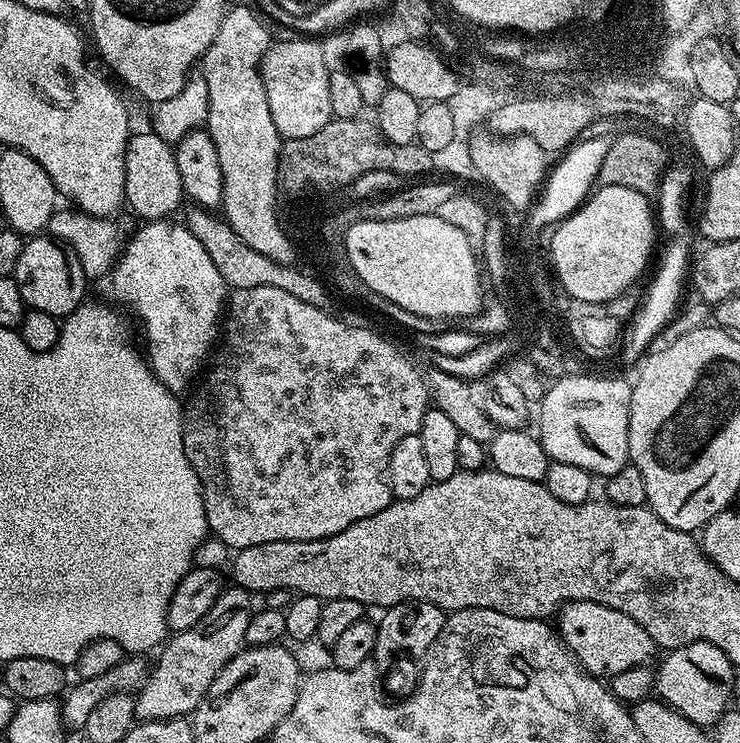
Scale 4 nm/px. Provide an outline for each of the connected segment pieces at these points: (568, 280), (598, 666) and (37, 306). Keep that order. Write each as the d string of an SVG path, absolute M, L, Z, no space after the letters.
M600 186L572 215L555 225L550 264L555 279L560 279L573 301L606 302L637 283L652 252L652 235L658 232L654 208L648 202L649 197L638 190Z
M575 600L564 605L558 613L558 635L568 651L583 666L584 671L597 678L611 678L639 664L647 665L648 659L658 652L658 645L622 610L614 610L598 602Z
M51 234L33 235L23 241L14 275L25 305L33 312L57 318L70 315L85 303L84 291L90 284L90 278L82 270L82 262L71 244L58 240Z

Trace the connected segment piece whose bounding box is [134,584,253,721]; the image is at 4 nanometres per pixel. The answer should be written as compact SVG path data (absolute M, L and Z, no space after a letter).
M235 584L225 587L213 606L192 629L175 633L159 651L147 680L135 693L136 719L173 720L191 715L213 684L217 674L245 645L246 629L253 613L252 596Z

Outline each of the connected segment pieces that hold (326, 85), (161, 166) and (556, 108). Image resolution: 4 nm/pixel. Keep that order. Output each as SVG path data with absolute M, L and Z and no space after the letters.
M316 38L276 40L269 43L260 64L266 102L270 102L270 118L274 118L274 126L284 140L318 134L334 118L330 110L330 63L320 44L323 43Z
M159 131L136 132L128 137L126 146L126 186L124 199L127 207L133 208L141 217L141 221L162 220L173 215L172 211L185 199L182 178L178 174L176 150Z
M564 92L561 96L528 96L499 107L486 117L486 124L498 136L529 136L549 154L563 153L580 140L582 130L594 119L593 103L587 95Z

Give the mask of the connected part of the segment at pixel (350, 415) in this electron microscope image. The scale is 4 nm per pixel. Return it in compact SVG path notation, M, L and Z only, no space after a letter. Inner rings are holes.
M274 286L237 288L227 297L226 315L222 320L222 339L202 379L191 389L192 397L186 400L182 411L184 449L186 458L190 458L190 466L194 466L200 479L208 531L231 550L262 546L262 542L317 540L333 536L362 518L370 518L370 514L378 514L378 510L386 510L386 506L394 499L388 485L390 454L394 446L402 442L402 438L419 433L422 418L428 413L430 397L424 372L416 369L416 364L410 357L403 356L390 341L383 340L378 333L371 332L368 328L359 328L356 324L347 324L346 321L331 316L332 314L318 306L309 306L307 302L294 298L294 294L286 294L286 290L278 290Z

